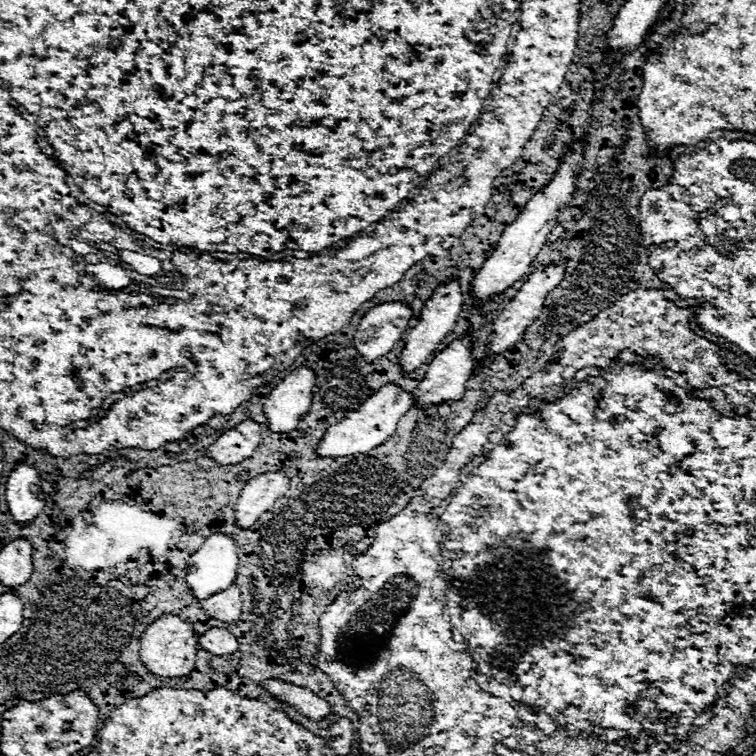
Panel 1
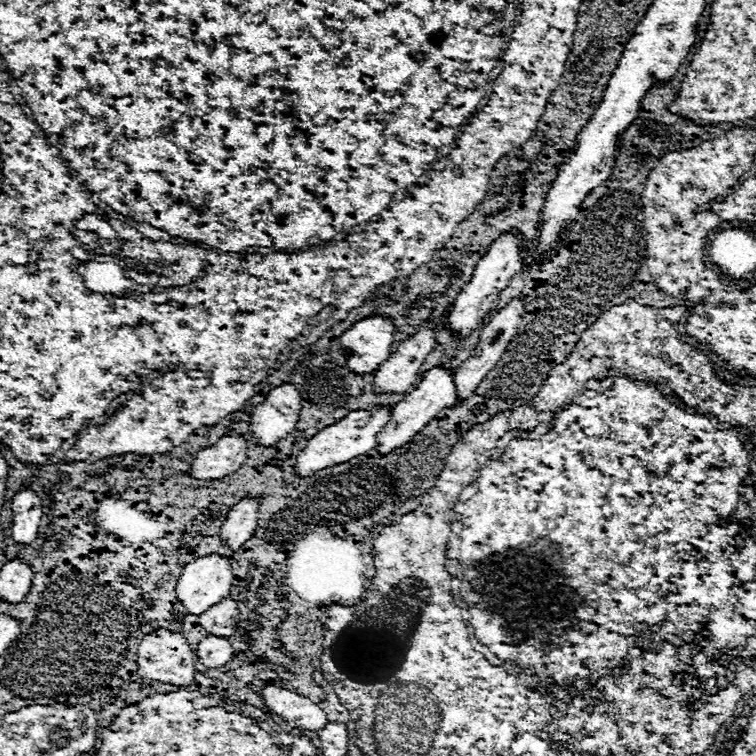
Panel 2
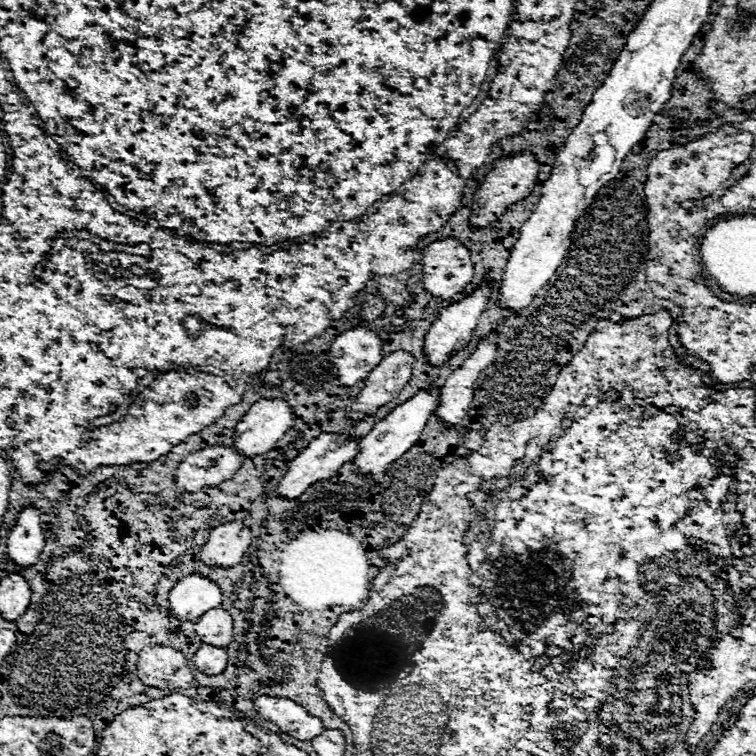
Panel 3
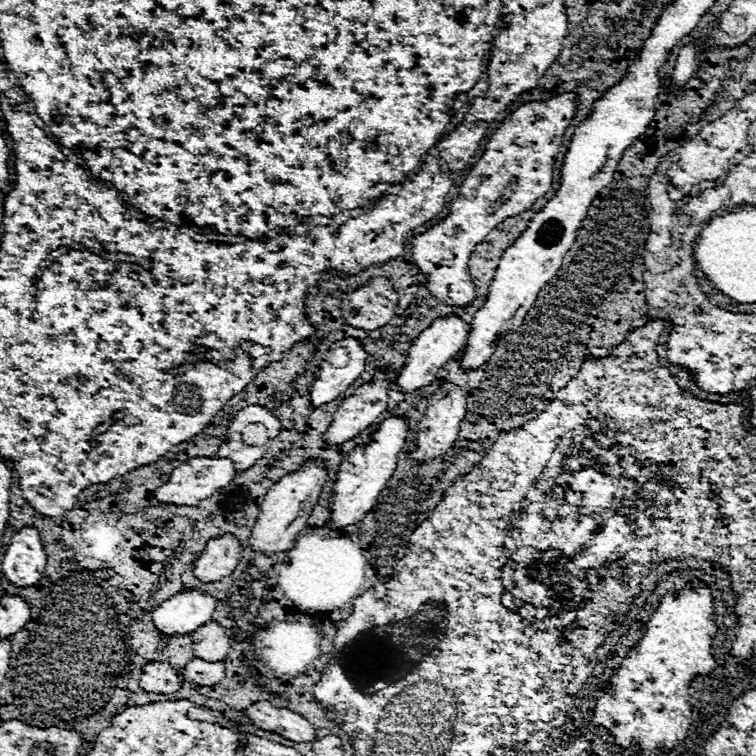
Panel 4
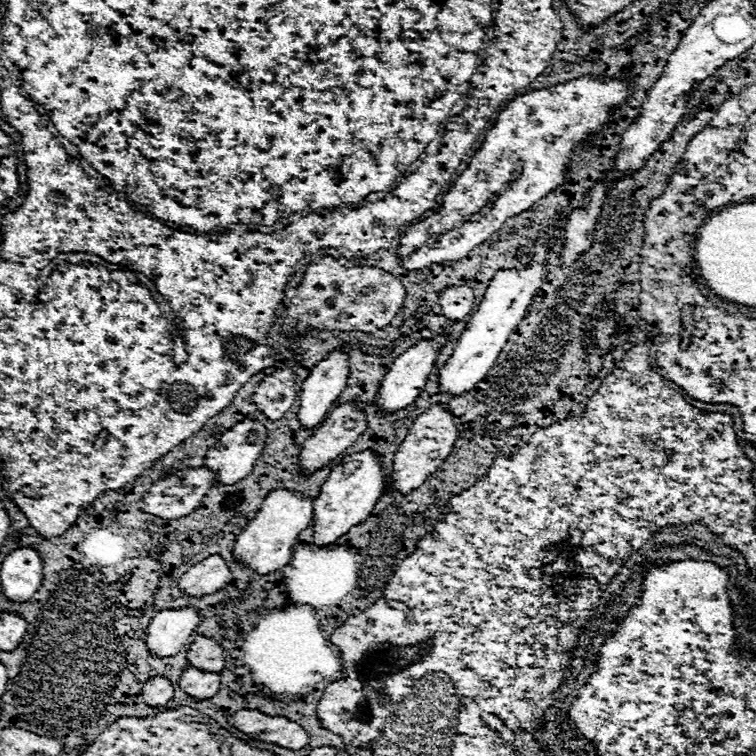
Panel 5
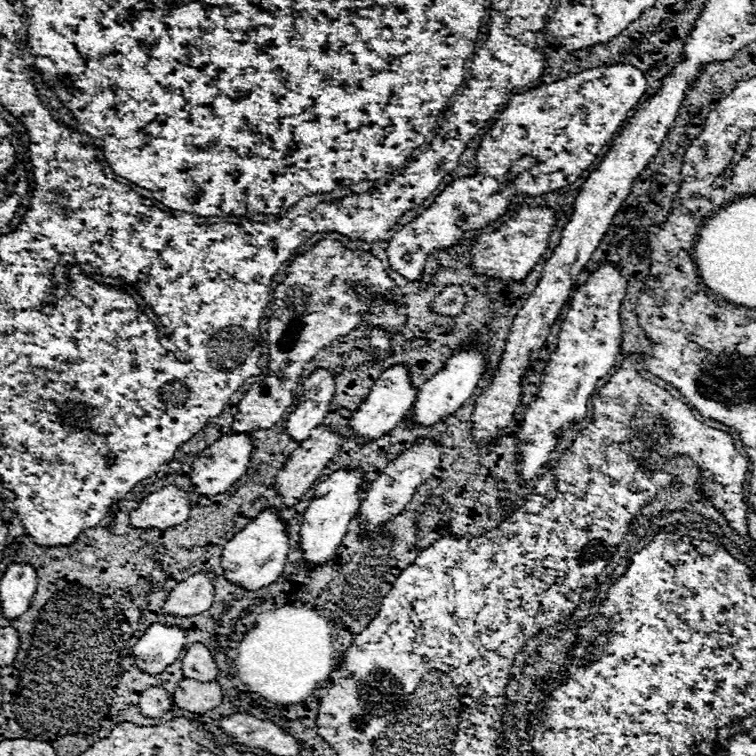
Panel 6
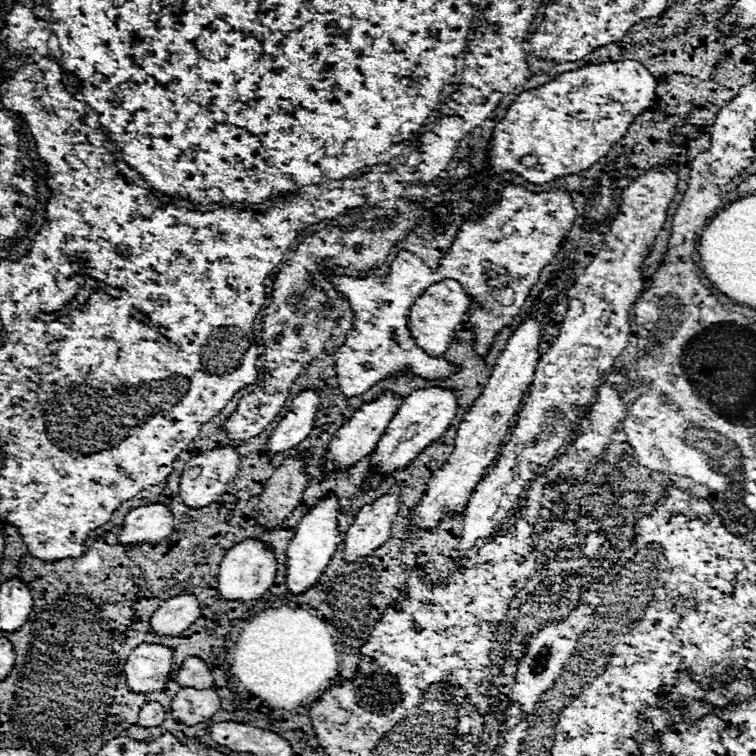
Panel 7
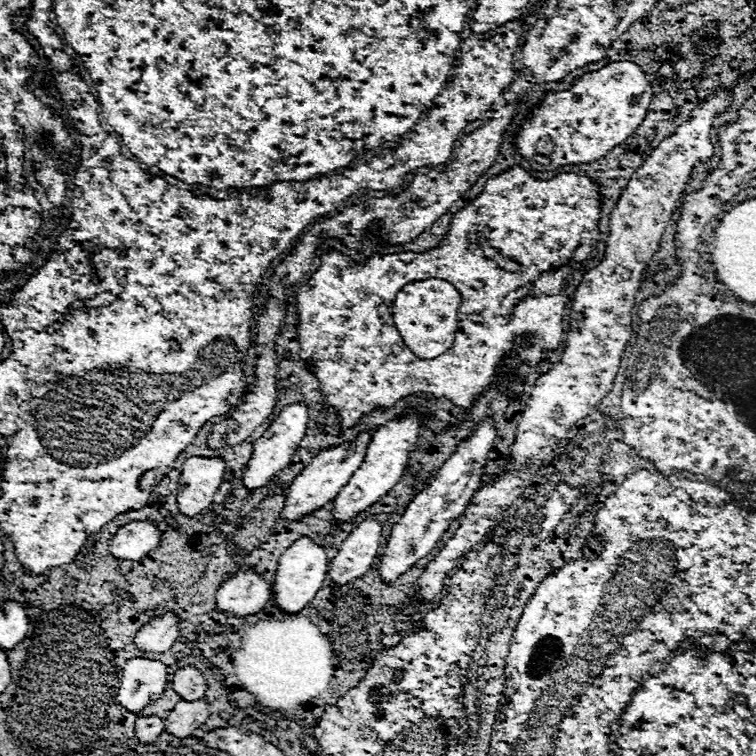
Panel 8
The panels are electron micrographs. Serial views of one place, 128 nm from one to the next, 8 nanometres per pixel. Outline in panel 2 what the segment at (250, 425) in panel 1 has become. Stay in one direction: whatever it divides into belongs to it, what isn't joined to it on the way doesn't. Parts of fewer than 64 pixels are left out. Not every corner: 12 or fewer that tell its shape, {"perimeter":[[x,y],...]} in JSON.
{"perimeter":[[222,436],[192,462],[192,478],[236,472],[248,458],[246,436]]}

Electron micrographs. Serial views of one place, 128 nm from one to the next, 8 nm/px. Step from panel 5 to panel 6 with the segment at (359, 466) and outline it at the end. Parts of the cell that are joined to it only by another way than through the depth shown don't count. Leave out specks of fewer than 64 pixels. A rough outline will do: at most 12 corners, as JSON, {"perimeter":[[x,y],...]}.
{"perimeter":[[362,470],[316,484],[300,524],[310,564],[330,560],[360,514]]}

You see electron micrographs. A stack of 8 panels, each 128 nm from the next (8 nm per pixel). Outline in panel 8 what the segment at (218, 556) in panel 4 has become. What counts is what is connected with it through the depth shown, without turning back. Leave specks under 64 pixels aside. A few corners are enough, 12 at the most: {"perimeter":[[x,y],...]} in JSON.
{"perimeter":[[176,612],[156,616],[134,642],[144,652],[166,652],[180,636]]}

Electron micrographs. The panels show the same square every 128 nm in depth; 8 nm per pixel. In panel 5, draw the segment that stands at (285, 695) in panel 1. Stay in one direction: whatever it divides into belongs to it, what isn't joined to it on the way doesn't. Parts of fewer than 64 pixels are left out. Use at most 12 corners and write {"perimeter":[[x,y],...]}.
{"perimeter":[[240,710],[230,724],[290,750],[308,746],[300,724],[284,716]]}

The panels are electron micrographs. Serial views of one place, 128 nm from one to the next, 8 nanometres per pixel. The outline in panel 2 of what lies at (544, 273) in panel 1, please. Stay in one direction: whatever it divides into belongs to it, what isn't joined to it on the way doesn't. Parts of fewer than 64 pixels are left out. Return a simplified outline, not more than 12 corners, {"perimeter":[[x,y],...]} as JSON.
{"perimeter":[[514,298],[482,328],[454,370],[458,400],[478,388],[512,342],[526,302]]}

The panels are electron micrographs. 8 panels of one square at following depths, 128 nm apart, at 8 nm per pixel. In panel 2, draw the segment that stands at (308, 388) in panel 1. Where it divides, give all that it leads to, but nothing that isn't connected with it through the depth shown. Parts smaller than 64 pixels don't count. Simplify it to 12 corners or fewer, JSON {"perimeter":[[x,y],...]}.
{"perimeter":[[280,384],[252,412],[256,444],[270,446],[290,434],[302,398]]}

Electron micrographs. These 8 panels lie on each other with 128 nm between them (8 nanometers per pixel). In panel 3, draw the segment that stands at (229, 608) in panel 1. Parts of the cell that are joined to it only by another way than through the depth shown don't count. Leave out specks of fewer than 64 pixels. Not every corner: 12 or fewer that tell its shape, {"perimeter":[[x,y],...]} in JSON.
{"perimeter":[[224,608],[200,616],[202,642],[226,648],[232,642],[232,616]]}

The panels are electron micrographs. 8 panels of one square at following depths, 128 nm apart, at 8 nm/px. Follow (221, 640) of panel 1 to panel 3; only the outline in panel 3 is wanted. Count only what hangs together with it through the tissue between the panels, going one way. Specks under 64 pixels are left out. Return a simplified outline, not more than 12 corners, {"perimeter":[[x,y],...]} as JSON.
{"perimeter":[[202,644],[194,666],[208,676],[220,674],[228,662],[226,648]]}

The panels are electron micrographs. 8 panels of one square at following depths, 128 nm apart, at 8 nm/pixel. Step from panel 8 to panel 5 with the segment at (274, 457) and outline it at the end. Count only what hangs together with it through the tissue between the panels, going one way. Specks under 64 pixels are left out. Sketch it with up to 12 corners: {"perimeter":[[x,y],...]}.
{"perimeter":[[330,352],[302,384],[298,418],[314,428],[348,386],[348,354]]}

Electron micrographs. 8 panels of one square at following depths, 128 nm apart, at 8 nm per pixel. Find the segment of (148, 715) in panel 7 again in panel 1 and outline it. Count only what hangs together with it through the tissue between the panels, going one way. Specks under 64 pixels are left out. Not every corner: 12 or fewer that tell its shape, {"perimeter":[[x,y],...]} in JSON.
{"perimeter":[[164,614],[140,638],[140,658],[158,676],[194,668],[198,636]]}

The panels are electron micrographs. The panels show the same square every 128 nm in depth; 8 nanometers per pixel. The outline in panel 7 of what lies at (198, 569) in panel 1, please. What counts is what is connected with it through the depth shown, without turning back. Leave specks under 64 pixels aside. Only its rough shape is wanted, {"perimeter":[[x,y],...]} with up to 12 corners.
{"perimeter":[[140,644],[124,676],[134,692],[160,690],[170,680],[174,650]]}

